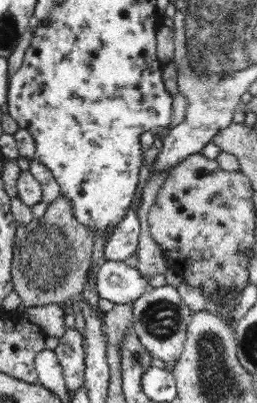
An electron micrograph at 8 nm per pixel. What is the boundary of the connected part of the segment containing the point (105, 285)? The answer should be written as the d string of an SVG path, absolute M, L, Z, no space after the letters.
M105 262L101 268L99 268L99 274L97 274L97 292L101 298L107 298L111 300L113 304L127 304L127 302L133 302L137 300L141 294L145 294L149 290L149 278L145 278L141 274L141 270L137 268L129 268L127 262Z

